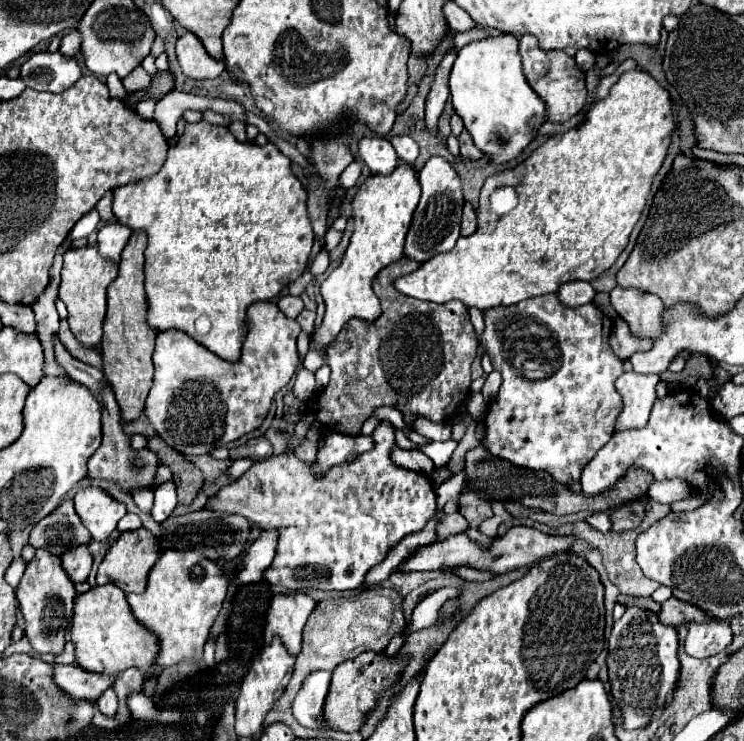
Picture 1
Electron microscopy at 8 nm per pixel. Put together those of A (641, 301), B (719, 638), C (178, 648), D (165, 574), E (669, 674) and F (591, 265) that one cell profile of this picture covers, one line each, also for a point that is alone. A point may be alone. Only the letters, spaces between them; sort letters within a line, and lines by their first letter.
A
B
C D
E
F

